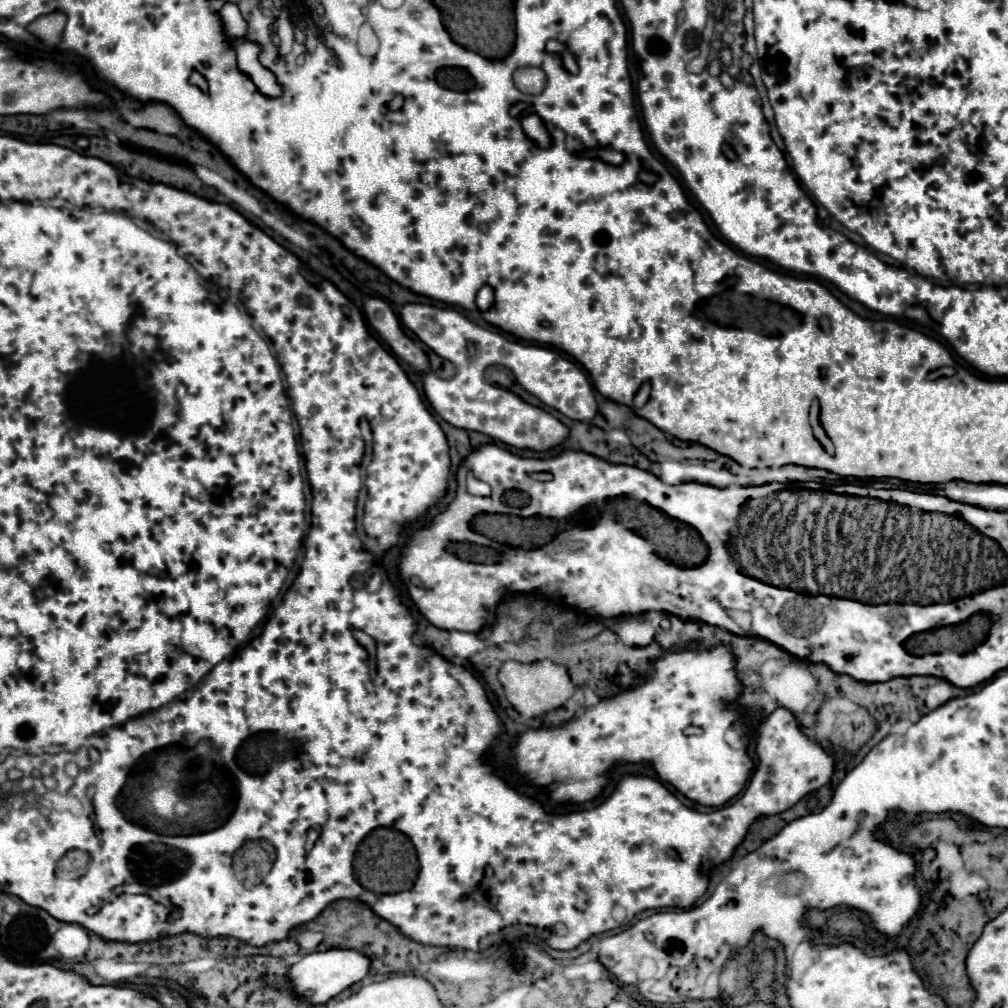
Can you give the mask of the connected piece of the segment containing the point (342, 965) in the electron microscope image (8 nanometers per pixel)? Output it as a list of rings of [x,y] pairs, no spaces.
[[[332,948],[326,952],[312,952],[304,956],[300,962],[292,964],[288,968],[288,980],[292,986],[294,996],[298,996],[302,1002],[318,1006],[326,1004],[334,996],[338,996],[342,990],[352,986],[354,982],[360,982],[370,970],[370,960],[362,956],[356,950],[344,950],[344,948]]]

